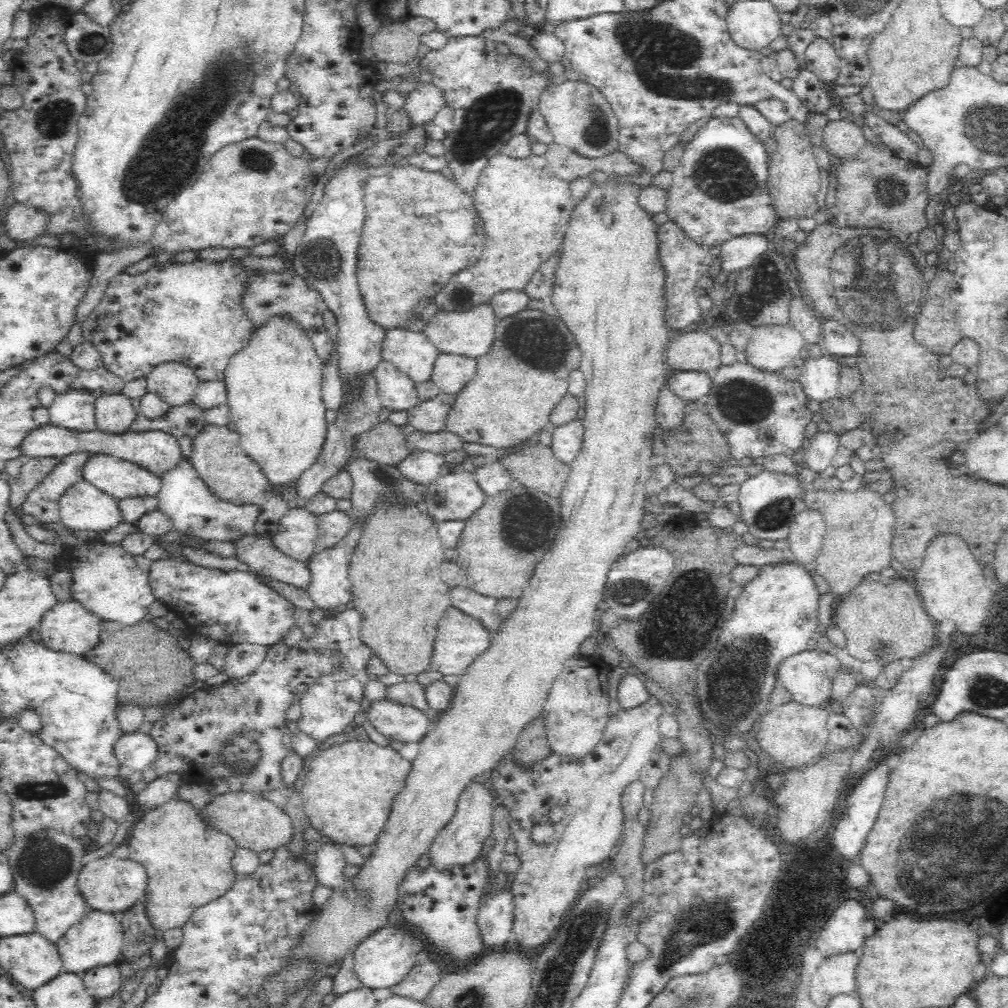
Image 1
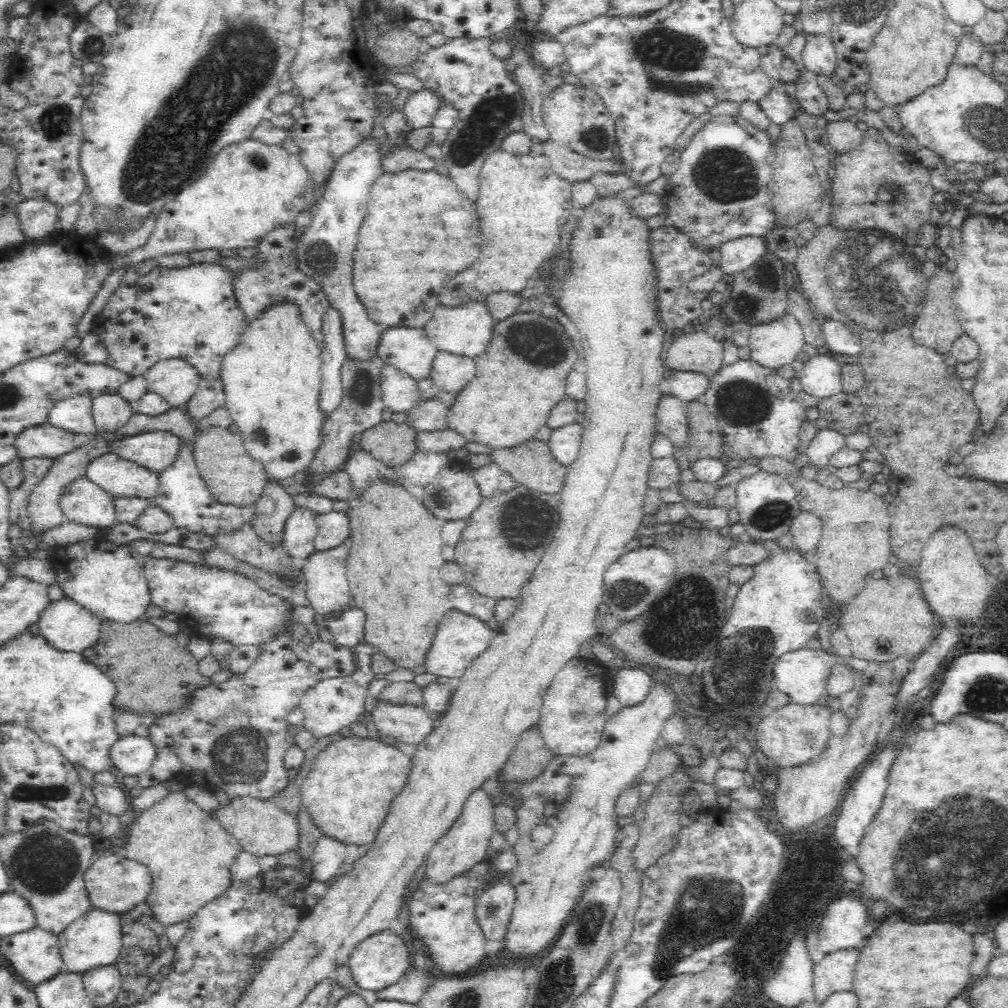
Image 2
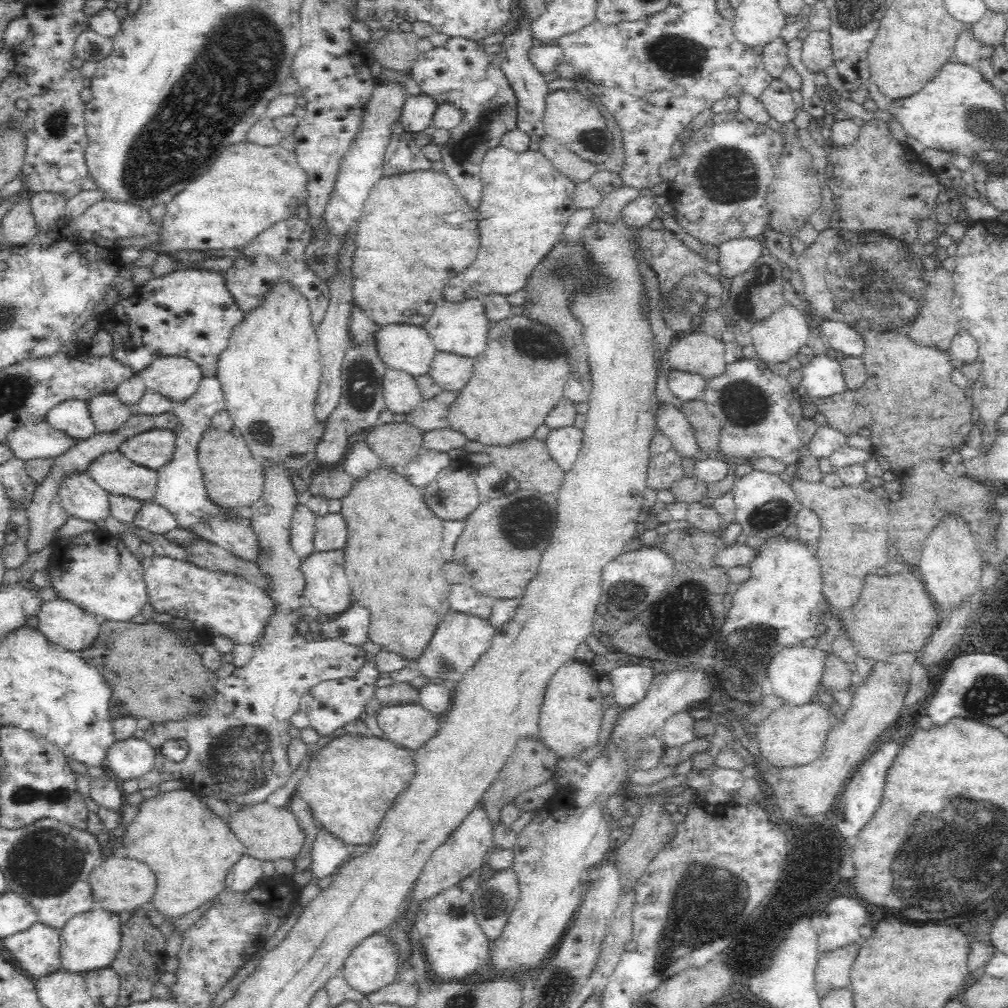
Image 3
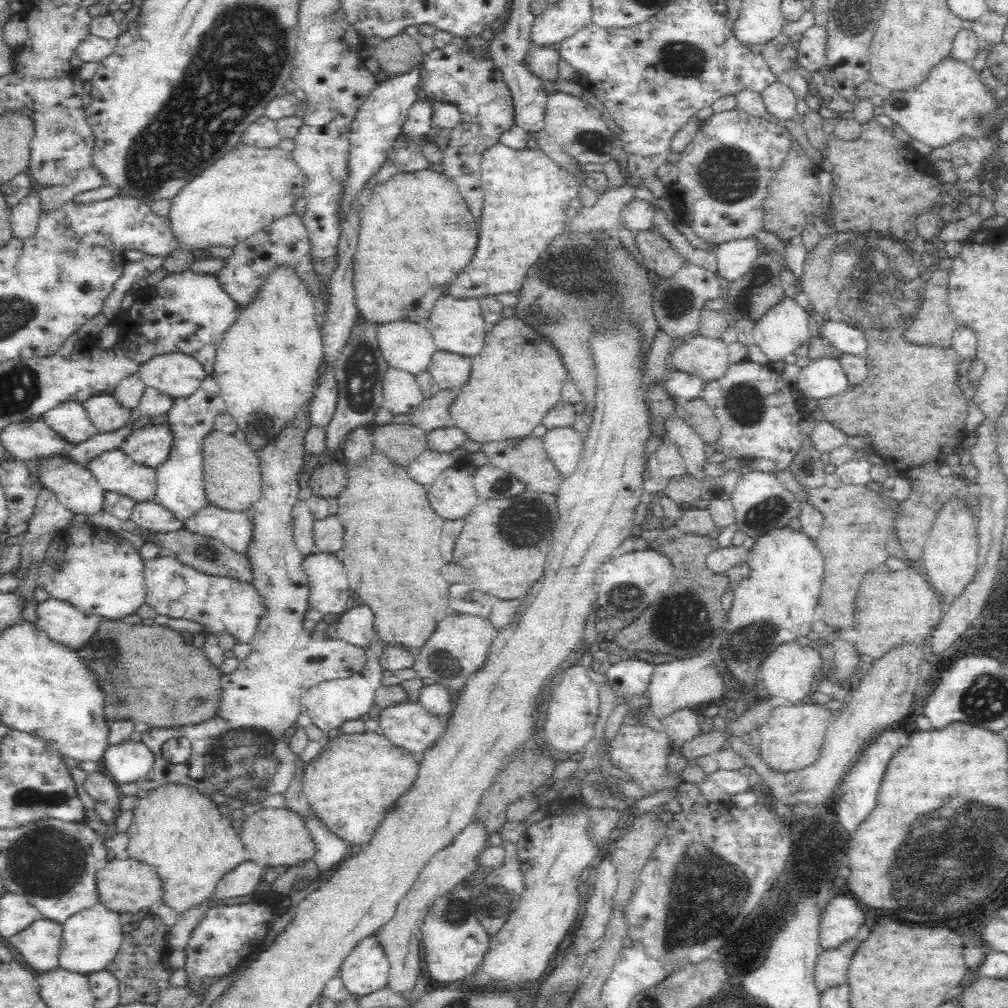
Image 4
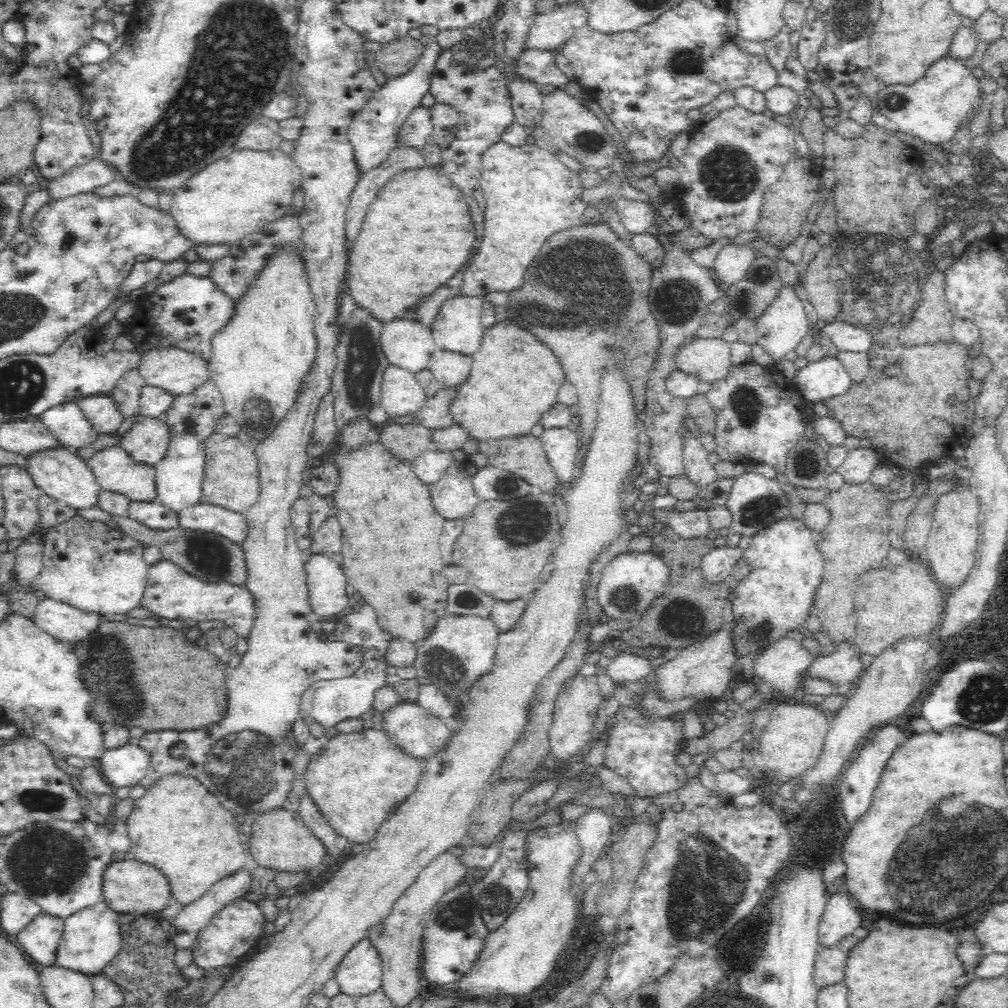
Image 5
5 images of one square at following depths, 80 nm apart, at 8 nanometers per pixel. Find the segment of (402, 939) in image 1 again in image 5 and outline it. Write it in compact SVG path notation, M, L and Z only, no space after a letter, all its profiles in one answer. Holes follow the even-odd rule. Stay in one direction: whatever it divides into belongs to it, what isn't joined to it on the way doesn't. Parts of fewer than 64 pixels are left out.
M367 938L357 942L334 968L333 979L339 986L339 992L353 998L372 994L381 990L382 965L378 951L370 944Z

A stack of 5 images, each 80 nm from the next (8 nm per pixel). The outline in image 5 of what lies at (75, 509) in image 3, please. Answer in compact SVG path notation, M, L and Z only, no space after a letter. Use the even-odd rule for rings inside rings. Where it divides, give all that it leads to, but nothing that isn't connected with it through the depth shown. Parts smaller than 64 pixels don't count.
M50 447L34 451L24 459L23 467L31 476L31 481L41 490L41 494L45 493L75 509L94 508L101 486L96 482L85 459L77 452L66 447Z

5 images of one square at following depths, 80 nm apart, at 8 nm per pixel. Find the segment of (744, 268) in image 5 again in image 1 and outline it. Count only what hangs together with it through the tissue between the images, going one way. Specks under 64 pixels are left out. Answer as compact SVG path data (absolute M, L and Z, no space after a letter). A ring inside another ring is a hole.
M748 234L724 242L715 252L721 258L724 272L736 272L750 266L771 247L770 235Z

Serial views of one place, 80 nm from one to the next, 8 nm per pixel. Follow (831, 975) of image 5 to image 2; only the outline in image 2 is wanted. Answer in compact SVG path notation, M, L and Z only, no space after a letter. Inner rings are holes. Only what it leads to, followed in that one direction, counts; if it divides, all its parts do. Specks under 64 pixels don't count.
M850 947L828 953L814 966L814 995L821 1003L838 991L852 990L854 966L858 948Z

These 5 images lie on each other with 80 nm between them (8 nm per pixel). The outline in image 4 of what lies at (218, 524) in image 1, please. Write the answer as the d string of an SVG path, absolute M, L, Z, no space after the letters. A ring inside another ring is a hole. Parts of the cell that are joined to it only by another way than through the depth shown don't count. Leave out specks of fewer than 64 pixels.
M208 376L192 394L174 397L172 408L166 413L167 423L173 434L168 458L157 470L157 491L155 501L167 508L182 521L195 510L205 507L207 500L203 491L203 442L215 429L217 416L227 412L227 406L220 387Z

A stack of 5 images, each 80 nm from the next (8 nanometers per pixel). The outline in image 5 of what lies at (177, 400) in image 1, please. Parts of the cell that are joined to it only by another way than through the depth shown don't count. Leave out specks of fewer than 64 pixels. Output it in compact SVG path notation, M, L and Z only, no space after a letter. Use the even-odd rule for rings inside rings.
M174 346L150 347L143 352L137 369L140 371L142 378L145 379L145 385L156 386L170 392L174 396L190 394L198 386L211 380L206 359Z

